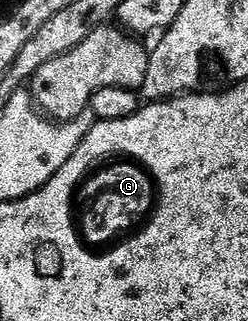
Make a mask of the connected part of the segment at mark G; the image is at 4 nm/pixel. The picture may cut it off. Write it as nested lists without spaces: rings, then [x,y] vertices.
[[[122,155],[122,159],[114,159],[114,163],[102,163],[102,167],[86,167],[82,171],[74,189],[65,192],[70,198],[70,208],[64,212],[68,229],[74,233],[74,243],[82,247],[82,252],[90,255],[90,259],[106,259],[106,255],[114,255],[114,251],[122,251],[122,247],[130,247],[134,239],[142,239],[150,227],[154,227],[154,219],[160,218],[162,212],[162,182],[150,168],[146,159],[138,159],[138,155]]]

